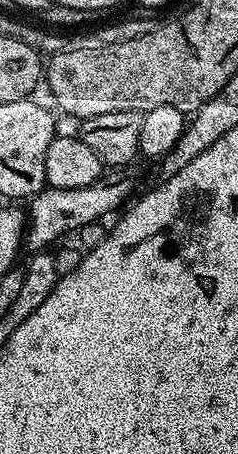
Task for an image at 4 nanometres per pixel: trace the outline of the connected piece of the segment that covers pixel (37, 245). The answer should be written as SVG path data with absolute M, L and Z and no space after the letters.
M107 171L103 176L98 177L87 187L73 187L72 189L53 189L44 187L40 193L30 198L28 208L25 213L25 245L31 251L43 251L54 241L58 242L63 234L85 227L85 223L93 223L106 218L106 213L111 213L114 209L124 208L123 200L135 189L135 181L127 174L127 171Z

